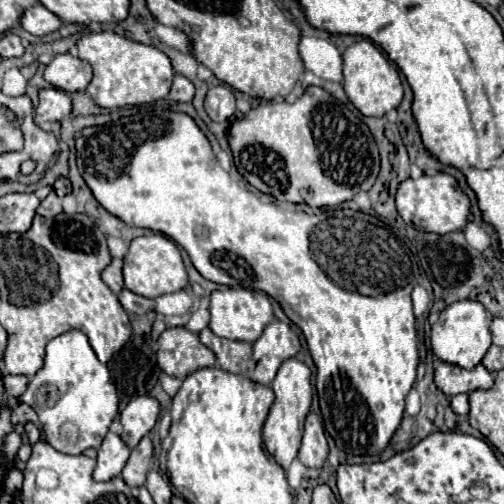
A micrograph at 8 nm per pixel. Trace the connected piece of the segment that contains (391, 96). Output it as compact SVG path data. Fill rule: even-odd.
M362 38L356 44L348 46L342 54L344 58L344 90L348 100L364 114L364 116L384 116L392 108L398 108L404 96L404 88L398 76L396 66L382 54L378 46L370 40Z

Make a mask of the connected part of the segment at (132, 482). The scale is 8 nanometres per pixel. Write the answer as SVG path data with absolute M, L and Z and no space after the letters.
M144 436L140 440L140 444L132 450L124 470L122 470L122 478L128 486L142 486L146 482L146 472L152 464L152 456L154 456L154 446L150 436Z

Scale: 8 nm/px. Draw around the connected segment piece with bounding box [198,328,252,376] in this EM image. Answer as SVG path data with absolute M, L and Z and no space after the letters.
M204 328L198 336L200 336L200 342L216 354L218 366L222 370L246 376L252 364L252 344L250 342L220 338L210 328Z

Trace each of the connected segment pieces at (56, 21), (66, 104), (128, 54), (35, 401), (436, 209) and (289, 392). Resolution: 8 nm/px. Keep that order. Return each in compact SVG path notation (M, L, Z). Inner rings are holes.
M36 4L36 6L32 6L24 12L20 24L30 34L44 36L44 34L50 34L50 32L58 30L62 26L62 20L56 14L48 12L48 8L44 8L42 4Z
M56 88L40 90L40 104L34 112L36 124L42 124L46 120L62 120L70 112L72 112L72 100L66 92Z
M88 32L78 44L78 58L90 62L94 70L94 78L88 84L88 92L92 100L102 108L120 108L120 106L140 106L150 104L154 100L166 98L172 86L172 64L164 52L154 46L146 46L134 42L116 32Z
M68 330L46 344L44 366L34 374L20 402L38 414L48 444L64 454L82 454L86 448L98 448L118 414L118 396L110 370L100 364L88 336L80 330Z
M436 174L436 176L422 176L418 180L404 180L396 192L396 208L404 222L416 226L424 232L436 232L436 234L448 234L462 230L468 222L468 216L472 212L470 198L460 190L458 180L450 174Z
M288 358L284 360L284 364L278 368L278 374L272 382L276 400L270 408L270 414L266 418L266 426L264 426L264 444L266 450L276 458L276 462L284 468L290 466L290 462L296 458L298 448L300 448L300 440L302 440L302 430L304 430L304 418L310 410L310 402L312 402L312 382L310 382L310 368L300 362L298 358Z

